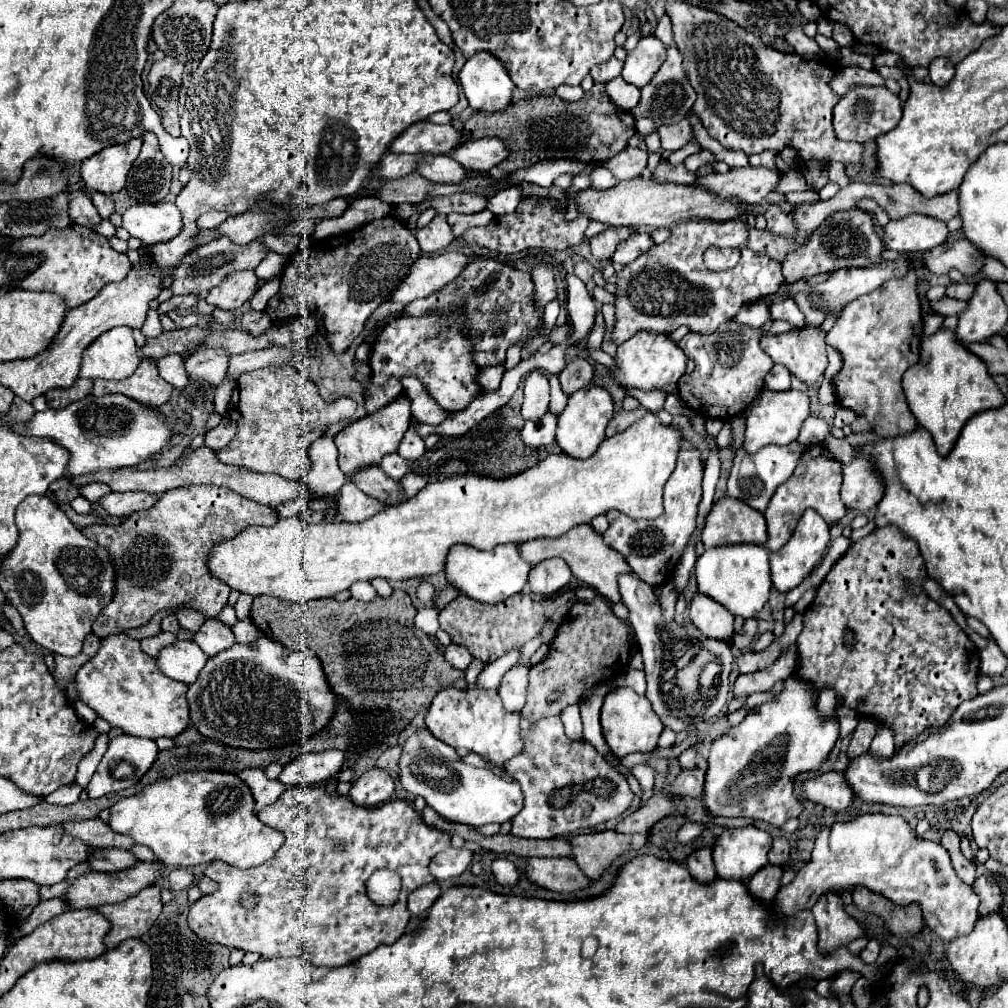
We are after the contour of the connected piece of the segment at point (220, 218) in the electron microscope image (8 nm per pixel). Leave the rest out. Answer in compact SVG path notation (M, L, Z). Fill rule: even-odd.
M209 211L205 215L201 215L199 223L201 223L201 229L217 229L223 221L227 219L227 213L219 213L219 211Z

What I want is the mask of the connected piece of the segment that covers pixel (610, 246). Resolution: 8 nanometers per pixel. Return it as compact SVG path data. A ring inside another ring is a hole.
M615 227L615 229L607 229L607 231L601 231L599 235L591 237L591 253L597 261L603 261L603 263L609 263L613 253L615 253L615 247L619 245L619 241L627 239L631 235L631 227Z

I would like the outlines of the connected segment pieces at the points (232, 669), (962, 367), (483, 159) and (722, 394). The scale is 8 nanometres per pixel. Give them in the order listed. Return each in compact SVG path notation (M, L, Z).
M261 637L257 639L257 643L249 645L235 643L229 649L221 651L219 655L211 657L203 667L201 675L197 677L197 681L189 685L187 699L189 699L191 723L199 729L201 735L217 743L243 749L271 749L305 741L317 731L325 729L337 709L337 695L333 693L327 681L319 657L313 651L291 651L269 637Z
M939 329L923 339L919 363L903 375L903 391L909 411L917 423L931 433L941 457L953 449L963 425L973 415L987 409L997 409L1005 403L1005 397L987 373L985 363L965 349L951 329Z
M499 137L477 139L477 141L463 141L459 149L451 155L467 169L473 171L491 171L495 165L509 157L509 147Z
M735 321L723 323L713 335L687 333L677 345L695 361L695 371L683 375L679 383L679 397L687 407L715 419L733 419L741 415L751 401L761 393L763 379L771 371L773 361L759 347L761 329L753 329Z

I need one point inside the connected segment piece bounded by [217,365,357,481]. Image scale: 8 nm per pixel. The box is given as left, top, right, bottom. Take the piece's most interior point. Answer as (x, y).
(279, 413)

